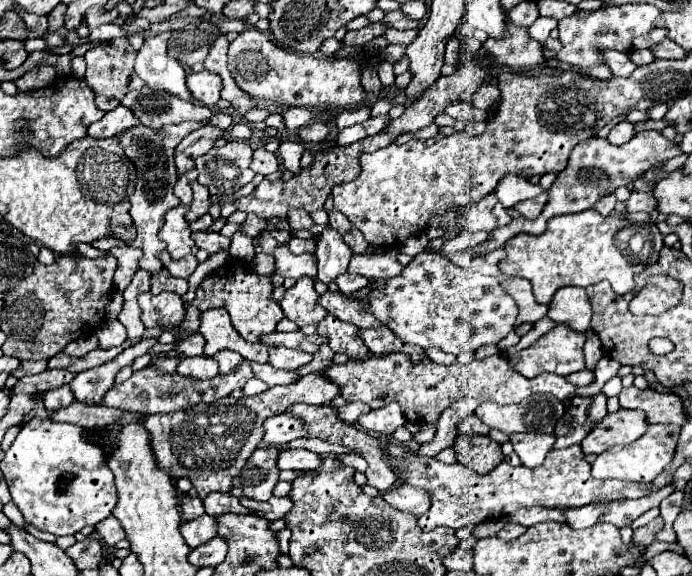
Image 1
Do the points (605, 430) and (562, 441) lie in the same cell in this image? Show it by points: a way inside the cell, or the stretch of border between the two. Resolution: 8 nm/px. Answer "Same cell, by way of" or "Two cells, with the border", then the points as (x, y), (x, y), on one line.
Two cells, with the border (581, 445), (581, 442), (591, 433), (591, 430), (593, 430), (595, 424), (601, 422), (601, 420), (603, 420), (603, 418), (608, 413)

